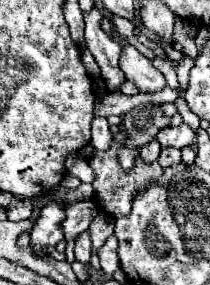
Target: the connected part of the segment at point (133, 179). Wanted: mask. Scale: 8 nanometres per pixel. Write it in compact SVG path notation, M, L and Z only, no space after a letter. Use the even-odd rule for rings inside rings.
M121 130L119 134L113 136L113 144L111 144L111 148L109 148L107 152L95 152L95 156L89 160L89 166L91 166L91 168L95 170L95 174L97 174L97 178L95 178L95 182L93 182L97 206L99 206L105 214L109 214L109 216L113 216L113 218L119 218L119 216L123 216L123 214L129 214L129 212L131 212L131 200L133 200L135 192L137 192L139 188L145 188L149 180L159 178L159 172L163 172L163 168L159 166L159 162L145 164L141 158L137 158L137 166L135 166L131 172L123 172L123 168L121 168L119 162L117 162L117 150L119 150L119 146L121 146L121 142L123 142L125 138L127 138L127 136L125 136L125 132Z

